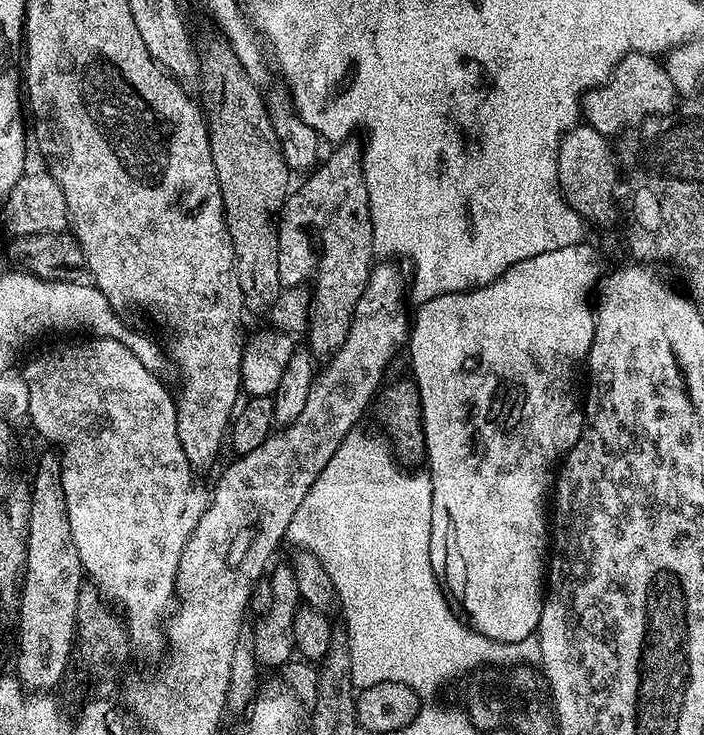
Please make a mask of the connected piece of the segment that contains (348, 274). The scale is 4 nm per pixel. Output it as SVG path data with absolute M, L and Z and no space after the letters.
M349 138L337 143L319 167L303 177L304 185L285 200L278 221L278 278L286 288L298 288L312 280L306 348L320 362L331 360L342 342L346 342L356 303L362 298L368 274L374 267L362 148L354 141Z

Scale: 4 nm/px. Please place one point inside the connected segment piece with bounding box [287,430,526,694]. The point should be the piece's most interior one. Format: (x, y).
(368, 523)

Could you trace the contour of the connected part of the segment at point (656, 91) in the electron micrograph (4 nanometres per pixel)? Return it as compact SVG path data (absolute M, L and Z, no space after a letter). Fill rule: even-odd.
M631 52L620 59L620 65L611 80L584 93L582 116L594 130L609 138L615 138L619 132L632 127L635 129L649 118L675 113L676 100L678 101L676 87L674 82L670 82L670 74L663 63L655 55Z

